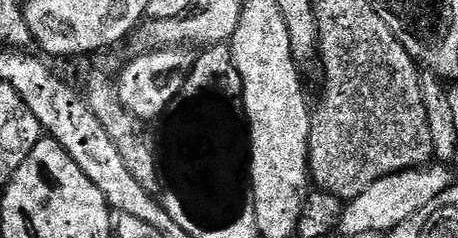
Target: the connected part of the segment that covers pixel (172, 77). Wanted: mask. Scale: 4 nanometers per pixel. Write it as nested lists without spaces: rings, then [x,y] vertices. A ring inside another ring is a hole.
[[[162,46],[159,48],[145,49],[145,54],[140,54],[124,71],[116,82],[116,91],[134,116],[138,116],[144,123],[151,123],[151,118],[156,118],[165,113],[170,107],[171,100],[178,97],[187,84],[192,69],[196,66],[196,58],[191,49],[183,46]]]

